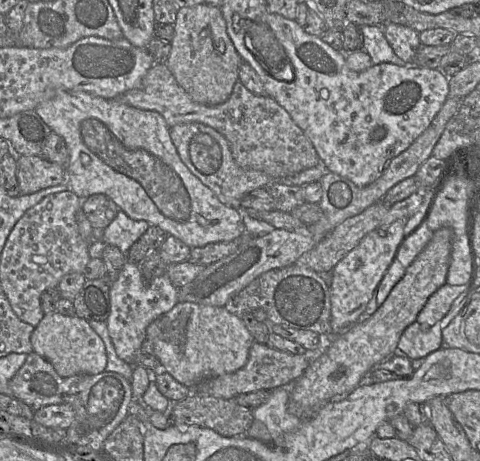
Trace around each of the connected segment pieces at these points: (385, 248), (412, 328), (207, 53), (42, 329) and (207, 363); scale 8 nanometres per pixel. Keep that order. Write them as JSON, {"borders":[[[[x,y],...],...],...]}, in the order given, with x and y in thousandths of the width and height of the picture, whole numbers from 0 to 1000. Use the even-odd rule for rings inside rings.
{"borders":[[[[829,477],[810,490],[790,490],[769,503],[750,527],[729,544],[692,586],[685,620],[690,659],[690,722],[702,722],[725,705],[740,705],[746,688],[760,675],[775,638],[825,555],[842,521],[844,477]]],[[[865,696],[838,722],[823,768],[848,774],[854,781],[883,779],[896,766],[917,757],[921,742],[921,707],[917,696],[894,714],[881,716]]],[[[425,7],[373,17],[346,141],[404,221],[431,230],[467,223],[498,174],[502,134],[504,126],[473,72],[471,46],[458,15]]],[[[119,675],[94,681],[65,727],[69,764],[102,783],[127,818],[200,813],[221,805],[223,768],[215,738],[188,701],[163,685],[133,685]]],[[[398,655],[369,657],[354,675],[313,701],[304,714],[304,735],[317,742],[321,766],[344,805],[396,844],[431,820],[485,809],[508,796],[517,783],[521,753],[531,742],[504,690],[473,666]]]]}

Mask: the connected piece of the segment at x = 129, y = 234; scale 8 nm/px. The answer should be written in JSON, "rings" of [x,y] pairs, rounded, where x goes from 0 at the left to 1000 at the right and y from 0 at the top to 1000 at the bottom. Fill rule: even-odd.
{"rings":[[[248,453],[240,475],[217,495],[213,523],[219,531],[242,534],[265,551],[275,531],[304,503],[310,484],[300,477],[277,477]]]}

